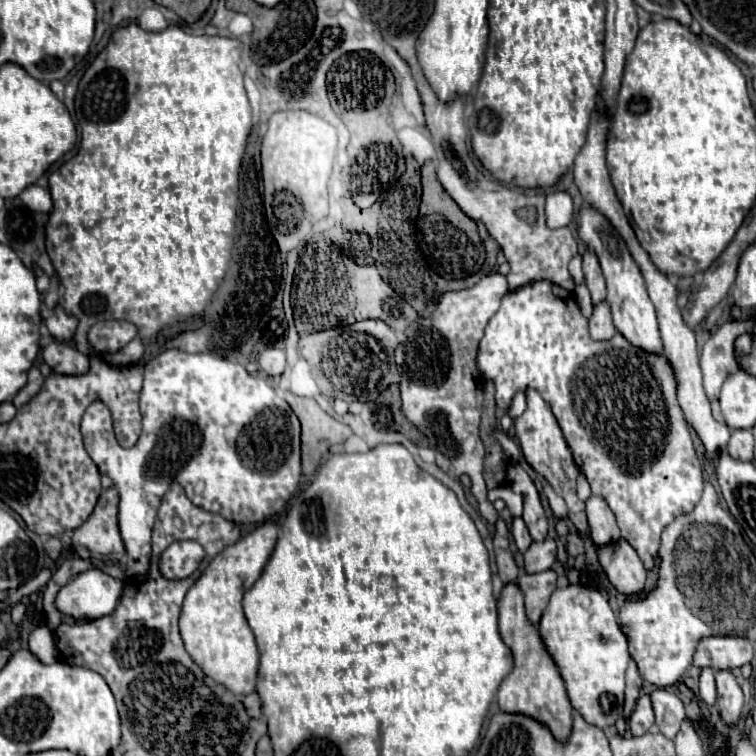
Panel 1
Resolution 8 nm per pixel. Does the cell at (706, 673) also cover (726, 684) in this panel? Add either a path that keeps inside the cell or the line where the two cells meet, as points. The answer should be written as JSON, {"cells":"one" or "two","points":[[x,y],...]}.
{"cells":"two","points":[[714,671],[714,677],[716,680],[716,691],[718,694],[716,705]]}

